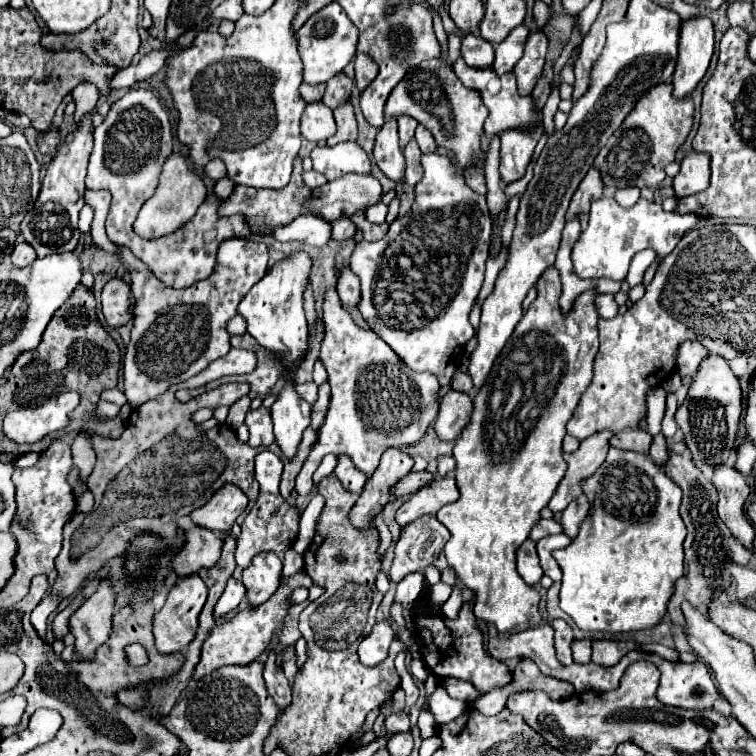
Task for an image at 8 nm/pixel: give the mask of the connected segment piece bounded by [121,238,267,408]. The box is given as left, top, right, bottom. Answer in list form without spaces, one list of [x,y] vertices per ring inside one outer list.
[[[255,238],[225,240],[215,272],[185,290],[165,286],[127,248],[123,248],[121,258],[129,264],[131,288],[135,288],[133,314],[137,318],[123,360],[123,380],[127,402],[139,408],[147,400],[165,394],[171,384],[189,380],[229,352],[225,326],[237,314],[237,306],[251,286],[267,274],[267,244]]]

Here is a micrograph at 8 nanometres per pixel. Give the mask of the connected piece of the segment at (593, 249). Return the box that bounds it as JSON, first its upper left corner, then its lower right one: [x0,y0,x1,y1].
[571,198,705,280]

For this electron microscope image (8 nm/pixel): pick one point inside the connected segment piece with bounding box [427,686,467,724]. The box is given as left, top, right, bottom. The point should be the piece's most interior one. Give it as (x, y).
(444, 709)

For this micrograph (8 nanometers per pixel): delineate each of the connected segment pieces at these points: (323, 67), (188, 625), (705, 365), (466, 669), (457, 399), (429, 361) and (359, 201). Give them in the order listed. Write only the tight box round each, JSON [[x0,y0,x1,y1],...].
[[297,2,359,84],[153,574,207,654],[675,356,743,466],[413,600,513,696],[435,390,473,440],[349,154,491,386],[307,176,381,220]]

